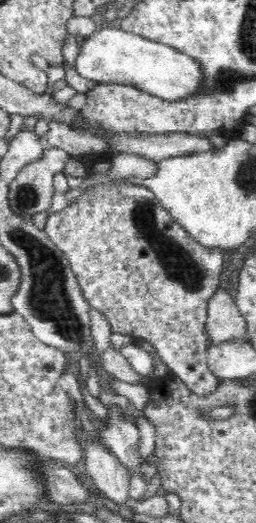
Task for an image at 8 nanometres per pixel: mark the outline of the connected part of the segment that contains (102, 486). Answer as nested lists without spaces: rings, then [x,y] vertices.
[[[96,439],[85,442],[83,446],[86,478],[94,490],[101,492],[119,505],[127,505],[129,471],[127,467],[111,451]]]

